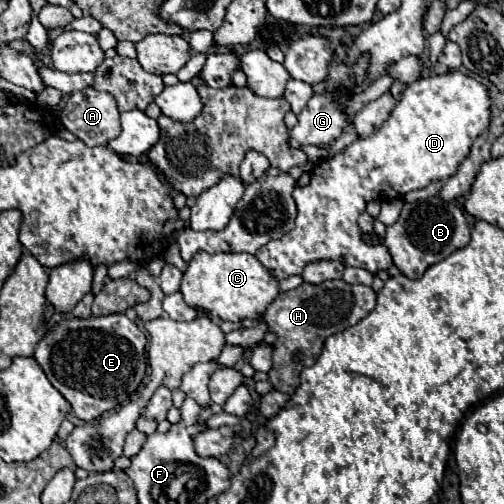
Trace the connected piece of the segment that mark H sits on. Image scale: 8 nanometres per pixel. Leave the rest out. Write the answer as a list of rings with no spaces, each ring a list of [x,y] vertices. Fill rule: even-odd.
[[[328,280],[328,282],[322,282],[320,286],[300,284],[296,290],[288,290],[288,292],[278,294],[278,298],[266,310],[268,330],[272,330],[272,332],[278,334],[278,342],[274,344],[274,356],[272,356],[274,366],[268,372],[268,376],[270,376],[268,380],[272,382],[272,386],[276,390],[280,390],[280,392],[294,394],[294,390],[300,384],[300,372],[306,366],[312,366],[316,362],[316,358],[320,356],[320,350],[322,350],[324,340],[330,334],[336,334],[336,332],[346,330],[346,328],[354,326],[356,322],[360,322],[368,312],[374,310],[374,306],[376,306],[376,292],[370,286],[362,286],[362,284],[352,286],[352,284],[346,284],[342,280]]]

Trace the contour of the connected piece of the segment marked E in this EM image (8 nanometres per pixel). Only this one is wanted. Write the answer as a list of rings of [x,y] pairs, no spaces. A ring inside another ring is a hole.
[[[108,314],[108,316],[90,316],[90,318],[64,318],[54,324],[46,336],[40,340],[34,358],[44,370],[50,384],[70,402],[74,414],[80,420],[96,420],[102,412],[116,408],[122,400],[132,396],[138,390],[146,374],[146,356],[144,356],[146,336],[144,332],[126,318],[126,314]]]

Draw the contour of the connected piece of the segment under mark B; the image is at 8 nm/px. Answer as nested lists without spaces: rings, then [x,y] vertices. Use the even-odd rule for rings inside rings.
[[[434,196],[414,204],[404,204],[398,222],[386,228],[384,242],[400,272],[410,280],[418,280],[426,268],[464,248],[470,242],[470,228],[464,212],[456,206],[456,202],[446,202],[440,196]]]

